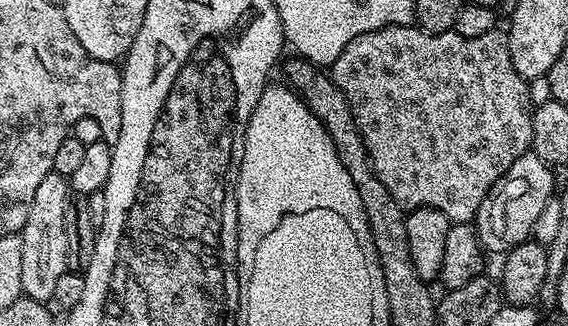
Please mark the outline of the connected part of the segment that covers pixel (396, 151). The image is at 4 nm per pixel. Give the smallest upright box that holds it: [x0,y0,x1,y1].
[328,24,532,223]

